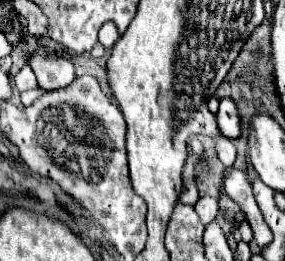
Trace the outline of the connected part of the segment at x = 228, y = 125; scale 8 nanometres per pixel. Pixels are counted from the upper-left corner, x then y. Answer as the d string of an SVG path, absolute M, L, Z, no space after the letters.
M223 98L215 118L217 118L217 128L223 136L227 136L227 138L239 136L239 112L237 112L237 106L233 104L233 100Z

